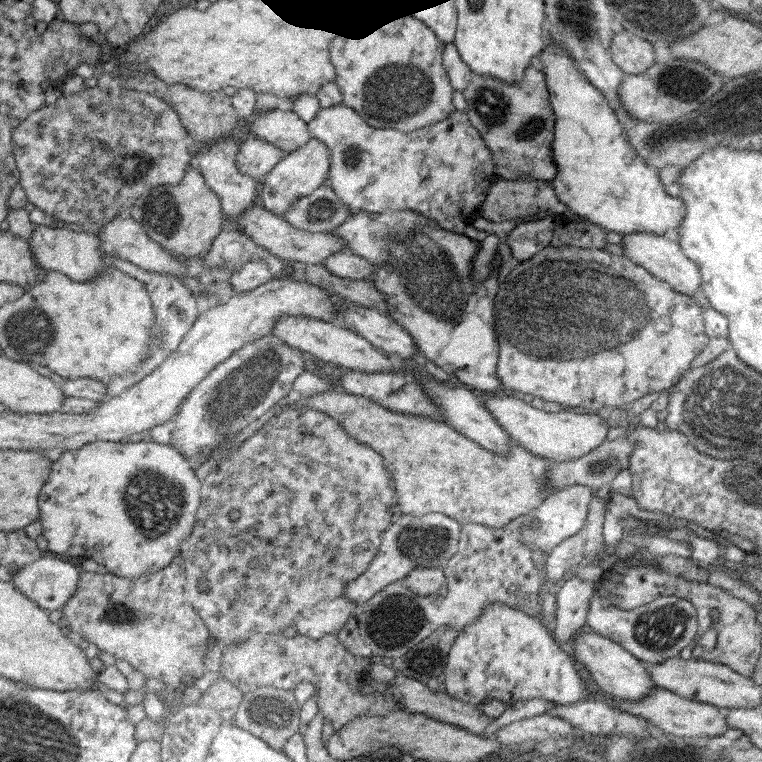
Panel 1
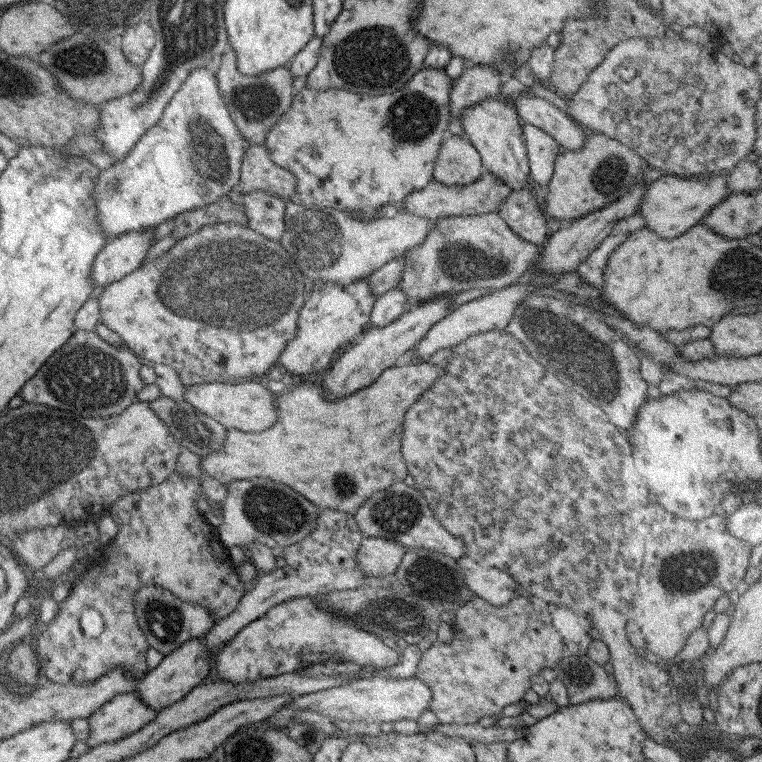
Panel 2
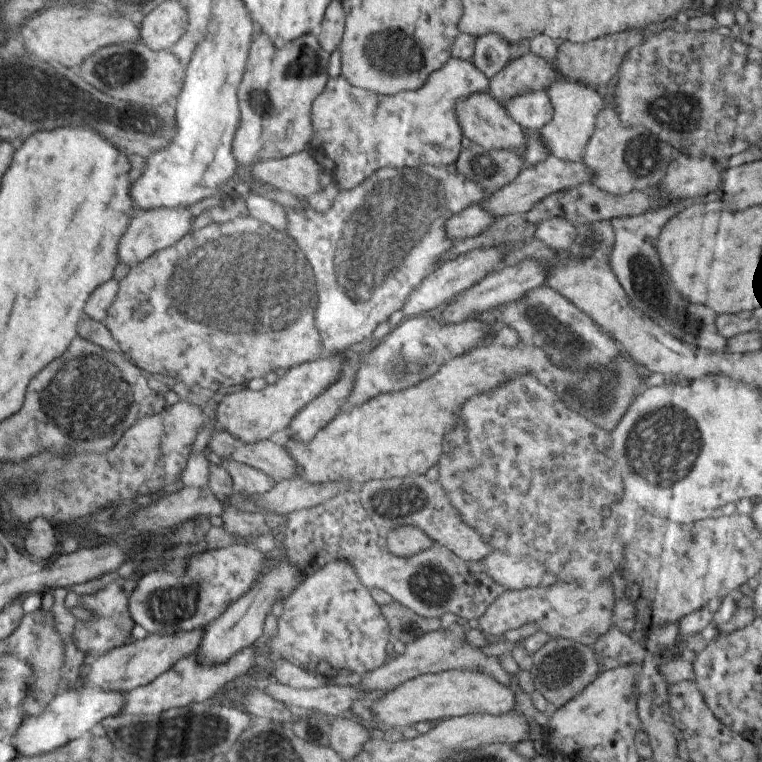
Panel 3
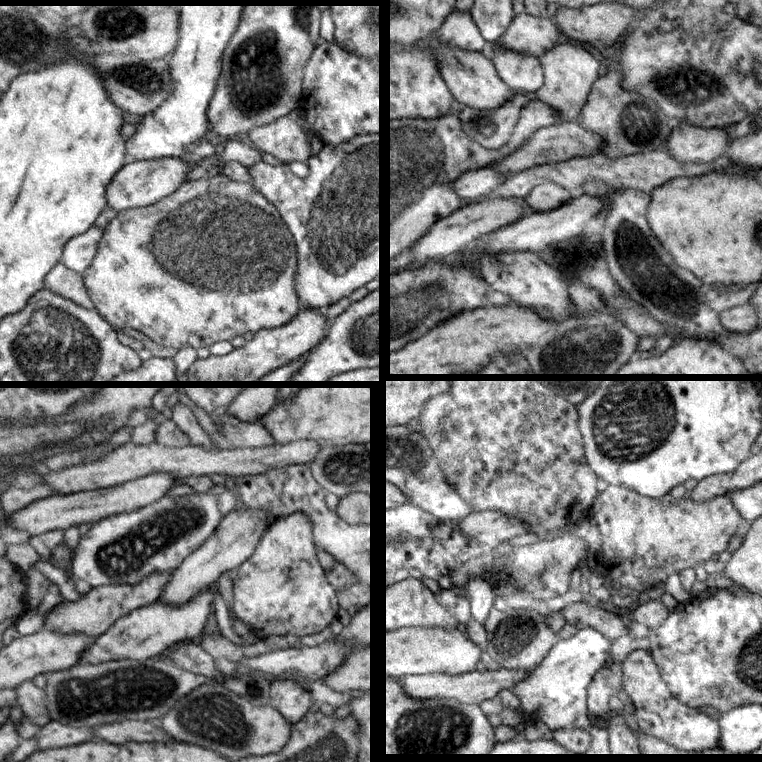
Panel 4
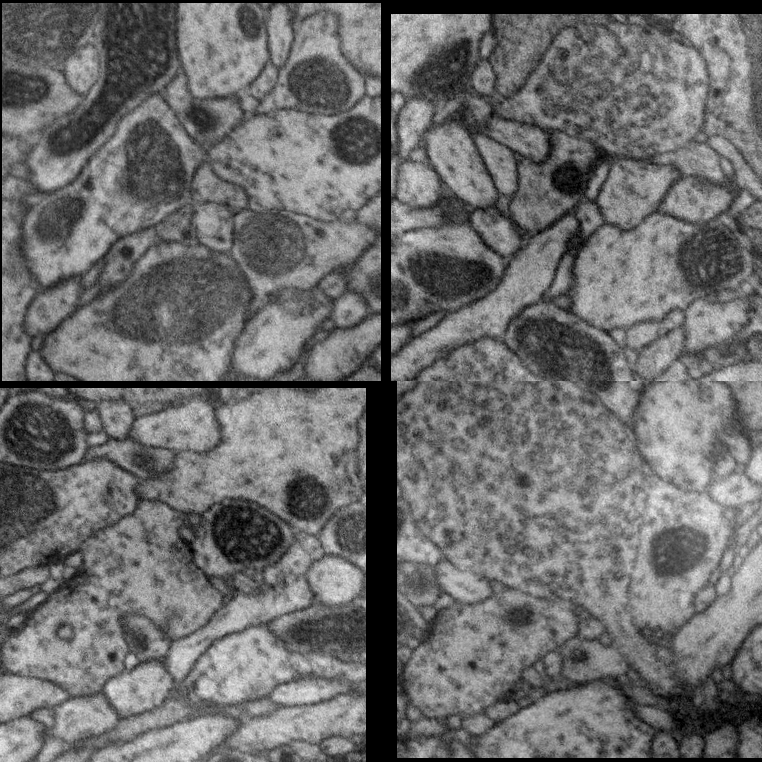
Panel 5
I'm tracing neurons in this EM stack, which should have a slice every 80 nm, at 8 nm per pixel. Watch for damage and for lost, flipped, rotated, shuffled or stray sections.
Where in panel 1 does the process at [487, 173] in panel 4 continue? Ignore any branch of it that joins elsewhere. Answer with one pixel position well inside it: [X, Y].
[345, 265]

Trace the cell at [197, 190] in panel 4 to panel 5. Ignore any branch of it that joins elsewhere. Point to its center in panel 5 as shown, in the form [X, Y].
[171, 326]

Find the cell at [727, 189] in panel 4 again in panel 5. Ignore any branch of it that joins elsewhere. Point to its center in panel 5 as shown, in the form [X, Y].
[615, 286]

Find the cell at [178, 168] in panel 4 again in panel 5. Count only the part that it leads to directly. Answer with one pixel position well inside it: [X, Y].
[55, 304]

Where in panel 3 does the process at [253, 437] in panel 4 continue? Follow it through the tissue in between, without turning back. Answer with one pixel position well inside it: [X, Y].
[265, 456]

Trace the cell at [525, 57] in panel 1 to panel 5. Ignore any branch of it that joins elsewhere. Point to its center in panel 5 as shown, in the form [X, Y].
[221, 41]

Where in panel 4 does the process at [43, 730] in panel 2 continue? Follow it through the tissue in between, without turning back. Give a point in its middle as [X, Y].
[22, 660]

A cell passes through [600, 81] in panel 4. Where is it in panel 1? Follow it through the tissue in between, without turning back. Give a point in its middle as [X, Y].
[185, 218]

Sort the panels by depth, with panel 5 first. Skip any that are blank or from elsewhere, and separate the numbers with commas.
5, 2, 1, 3, 4

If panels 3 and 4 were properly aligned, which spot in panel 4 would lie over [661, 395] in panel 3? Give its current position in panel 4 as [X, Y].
[637, 367]

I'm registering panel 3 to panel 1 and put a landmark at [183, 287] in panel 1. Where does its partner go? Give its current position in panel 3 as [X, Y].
[618, 234]

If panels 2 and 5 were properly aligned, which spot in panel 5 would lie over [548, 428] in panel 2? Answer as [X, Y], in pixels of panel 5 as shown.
[543, 424]

